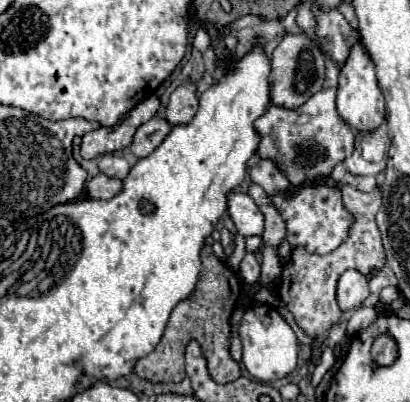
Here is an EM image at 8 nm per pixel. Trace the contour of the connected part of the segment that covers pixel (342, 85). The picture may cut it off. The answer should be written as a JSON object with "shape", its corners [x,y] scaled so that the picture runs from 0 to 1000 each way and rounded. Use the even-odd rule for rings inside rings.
{"shape":[[[873,102],[854,117],[849,147],[829,167],[824,197],[824,241],[820,241],[829,291],[863,321],[863,326],[912,326],[941,291],[941,251],[922,216],[912,157],[893,127],[893,117]]]}

